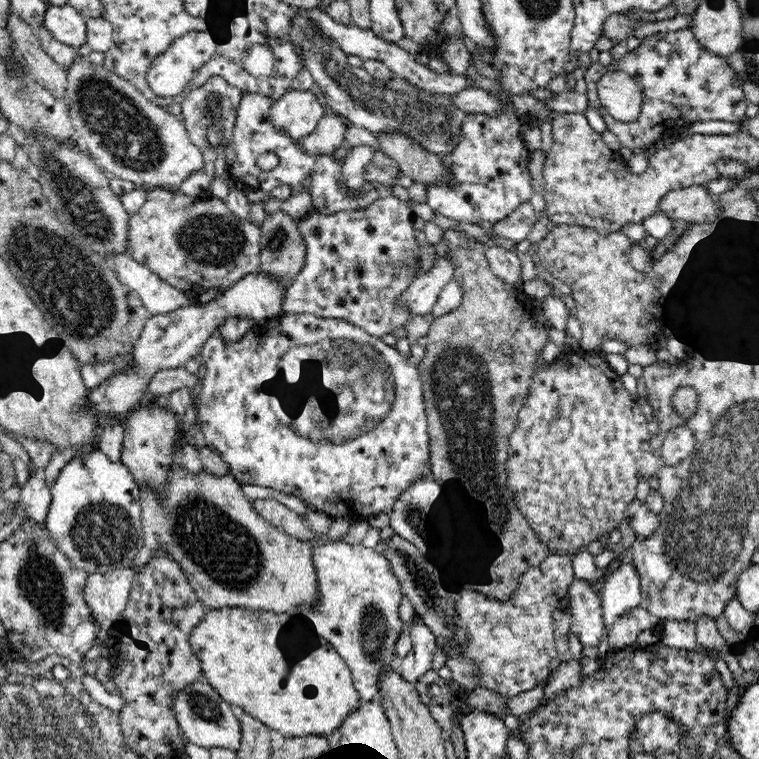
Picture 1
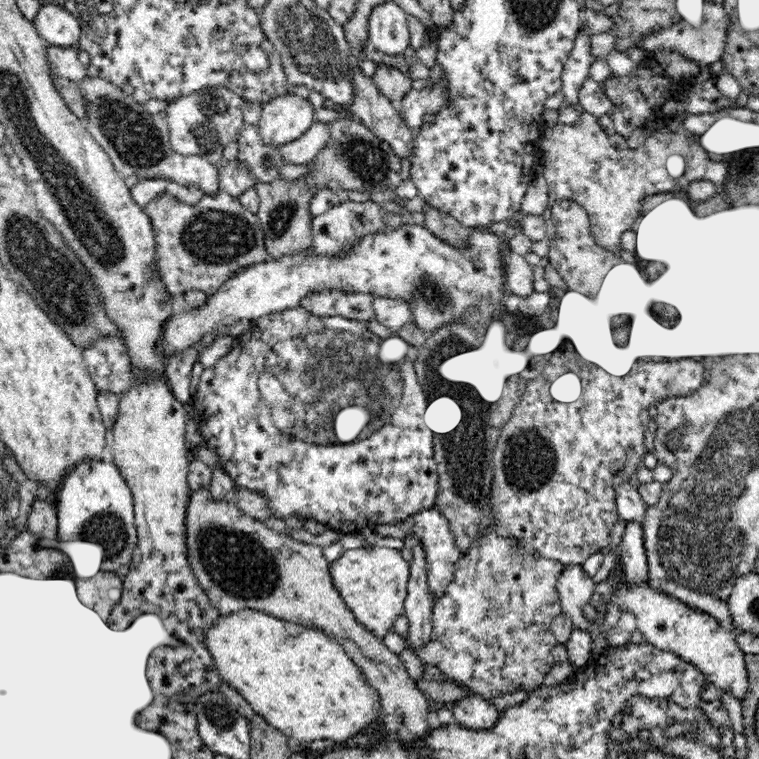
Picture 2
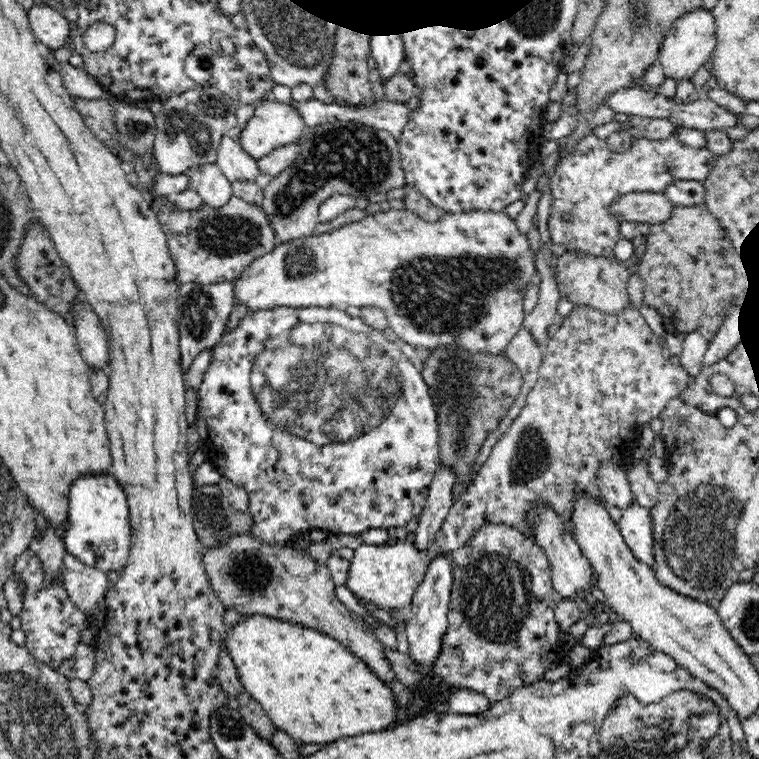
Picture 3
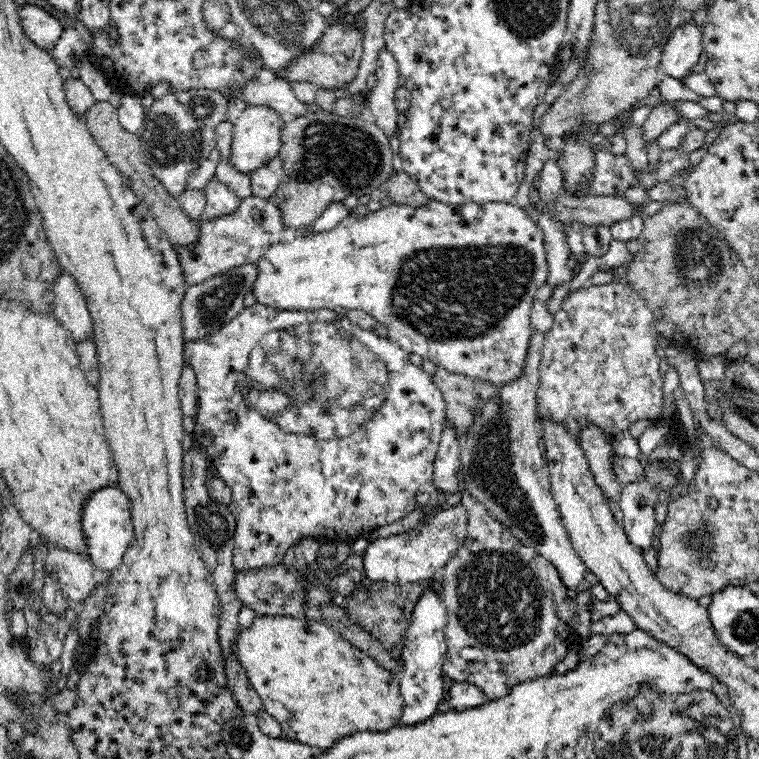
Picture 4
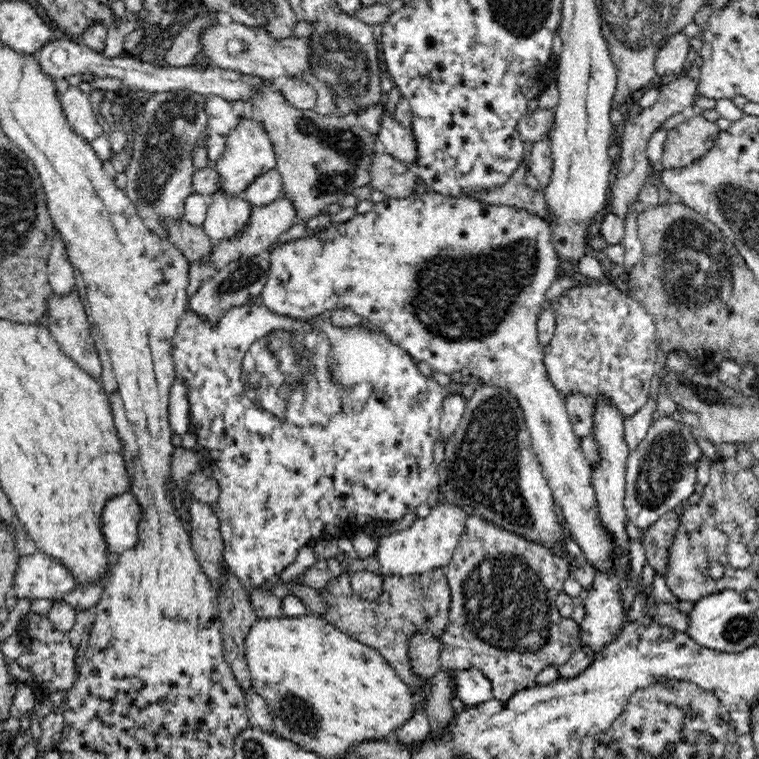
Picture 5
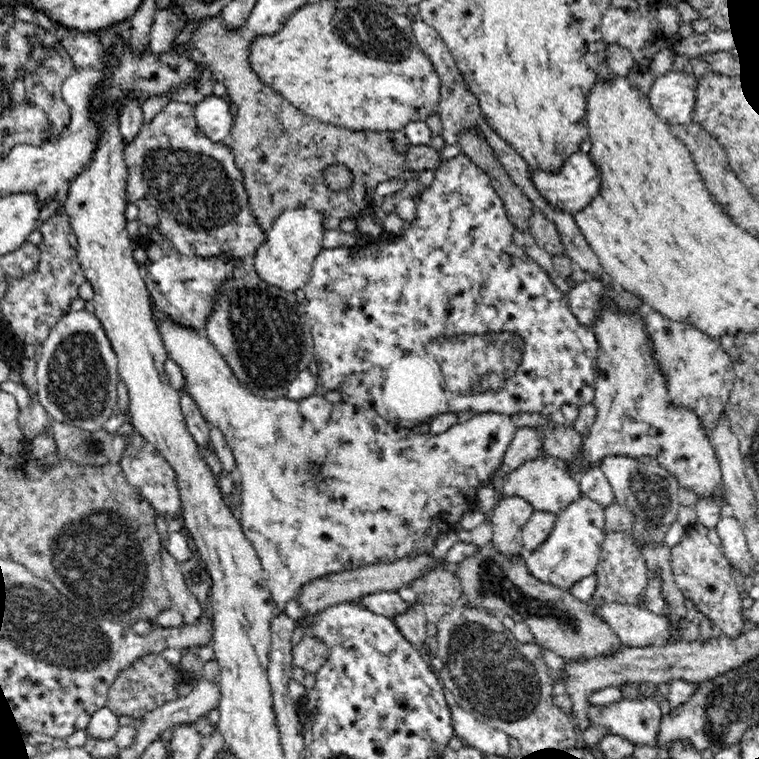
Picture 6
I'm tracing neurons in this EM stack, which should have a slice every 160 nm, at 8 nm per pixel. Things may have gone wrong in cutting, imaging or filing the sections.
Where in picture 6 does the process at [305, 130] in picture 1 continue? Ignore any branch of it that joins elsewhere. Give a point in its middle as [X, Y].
[571, 552]

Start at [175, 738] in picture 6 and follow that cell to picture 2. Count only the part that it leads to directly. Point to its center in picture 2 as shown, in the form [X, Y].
[701, 37]

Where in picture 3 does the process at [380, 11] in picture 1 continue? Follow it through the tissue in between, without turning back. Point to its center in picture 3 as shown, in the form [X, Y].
[387, 50]

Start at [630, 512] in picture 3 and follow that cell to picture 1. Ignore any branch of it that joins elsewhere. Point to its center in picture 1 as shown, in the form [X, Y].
[622, 590]

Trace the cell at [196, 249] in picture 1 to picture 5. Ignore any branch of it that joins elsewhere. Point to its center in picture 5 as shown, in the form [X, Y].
[267, 224]

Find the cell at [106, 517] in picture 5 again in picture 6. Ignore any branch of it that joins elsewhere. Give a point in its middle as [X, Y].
[570, 188]

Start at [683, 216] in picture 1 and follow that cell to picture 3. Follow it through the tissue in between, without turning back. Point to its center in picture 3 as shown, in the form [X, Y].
[645, 206]

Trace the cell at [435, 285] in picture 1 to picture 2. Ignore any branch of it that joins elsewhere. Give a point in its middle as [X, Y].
[393, 313]

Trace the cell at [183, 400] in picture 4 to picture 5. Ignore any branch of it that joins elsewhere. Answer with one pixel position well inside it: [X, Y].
[179, 415]

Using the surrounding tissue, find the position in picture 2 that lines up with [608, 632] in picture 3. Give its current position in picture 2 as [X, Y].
[608, 632]

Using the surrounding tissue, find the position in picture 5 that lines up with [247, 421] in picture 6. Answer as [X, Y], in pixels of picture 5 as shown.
[518, 372]

